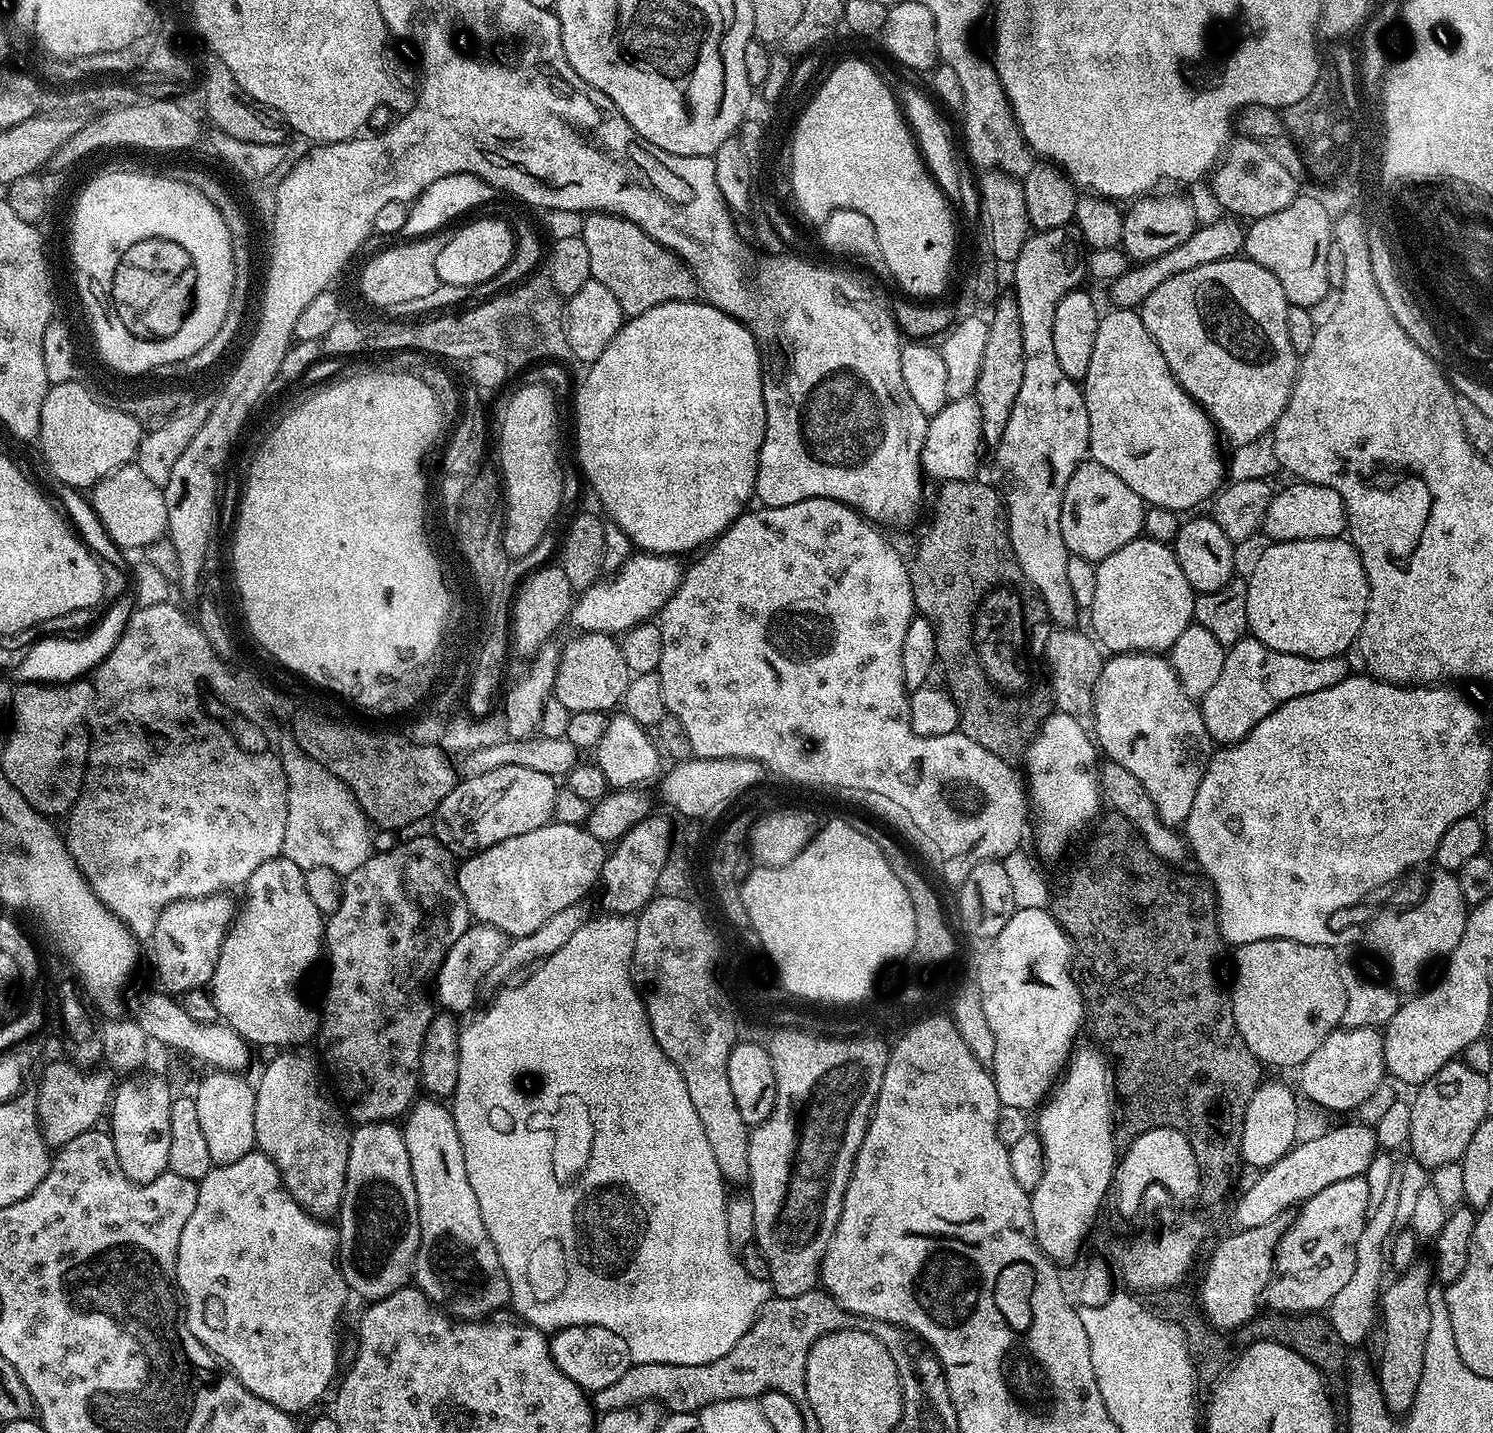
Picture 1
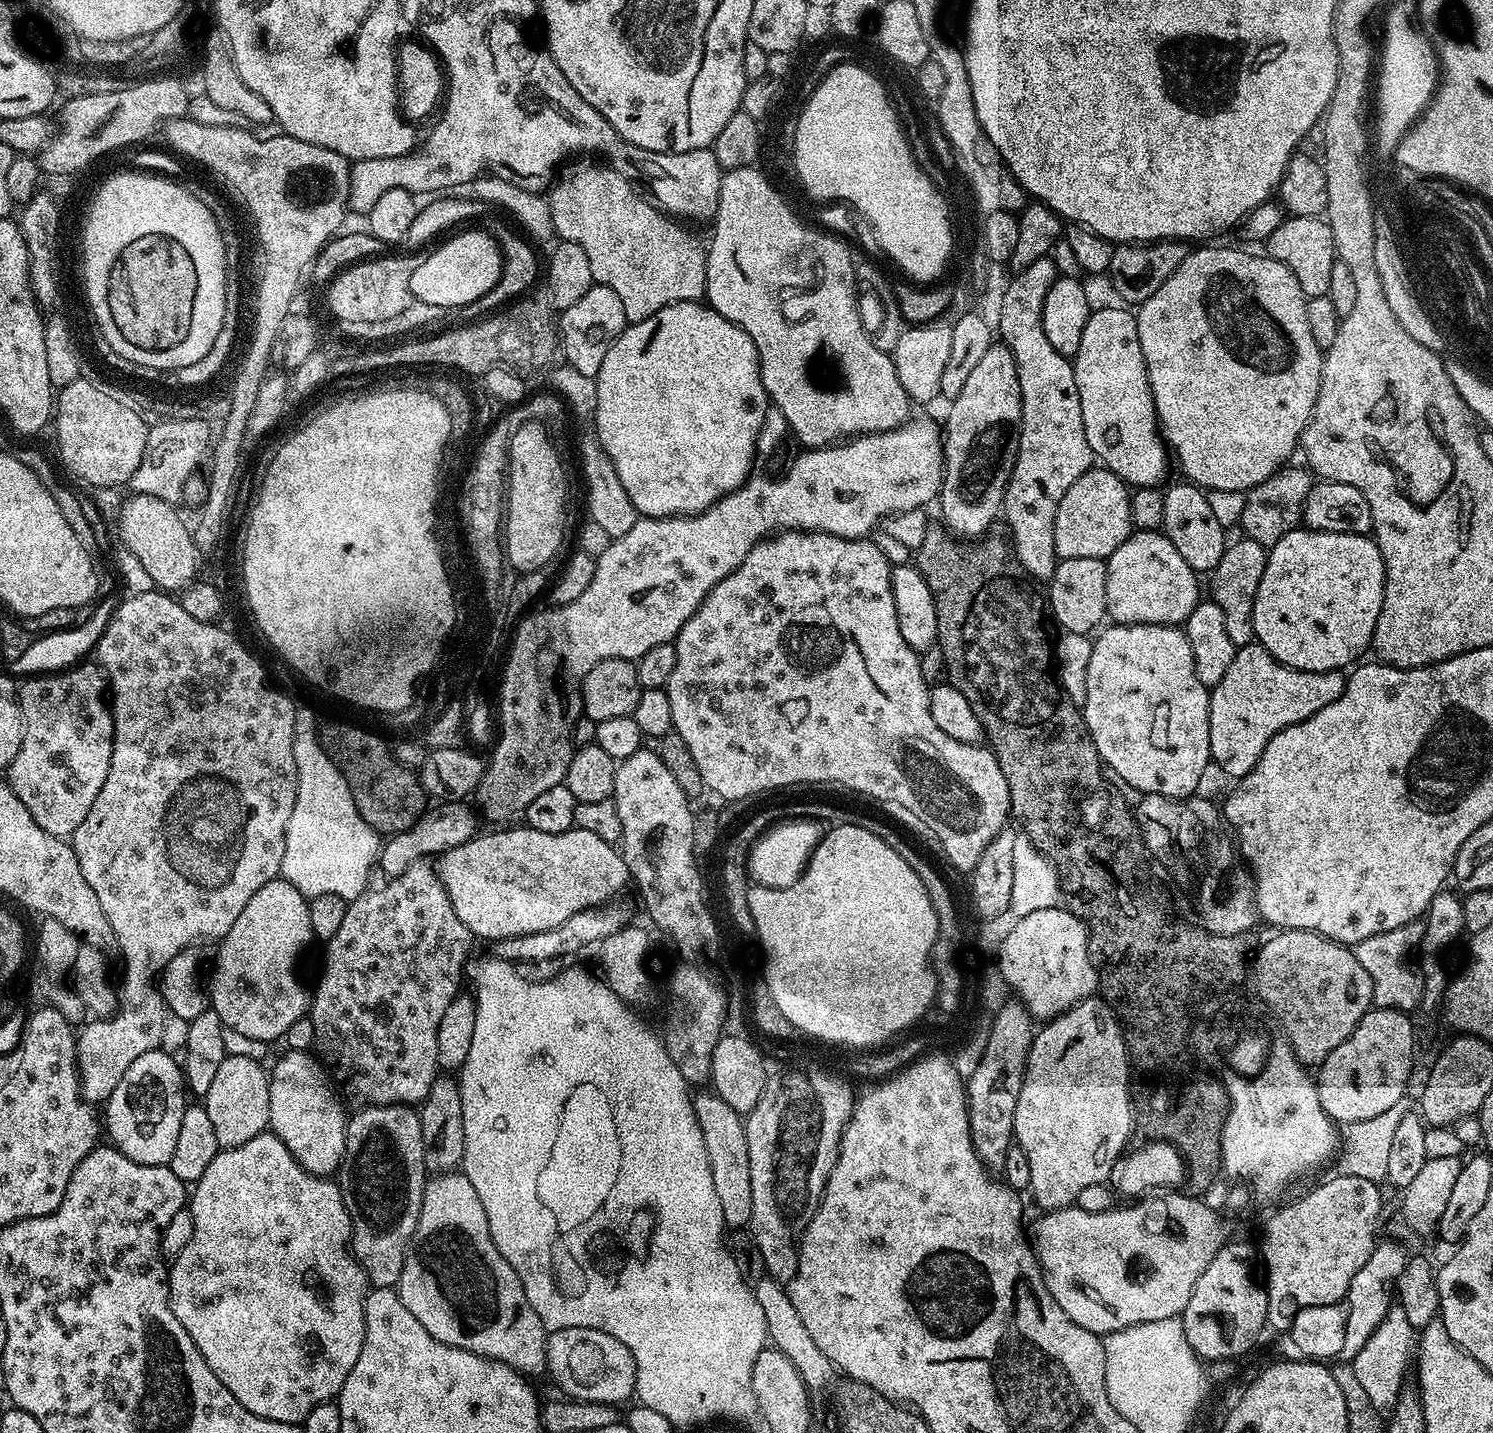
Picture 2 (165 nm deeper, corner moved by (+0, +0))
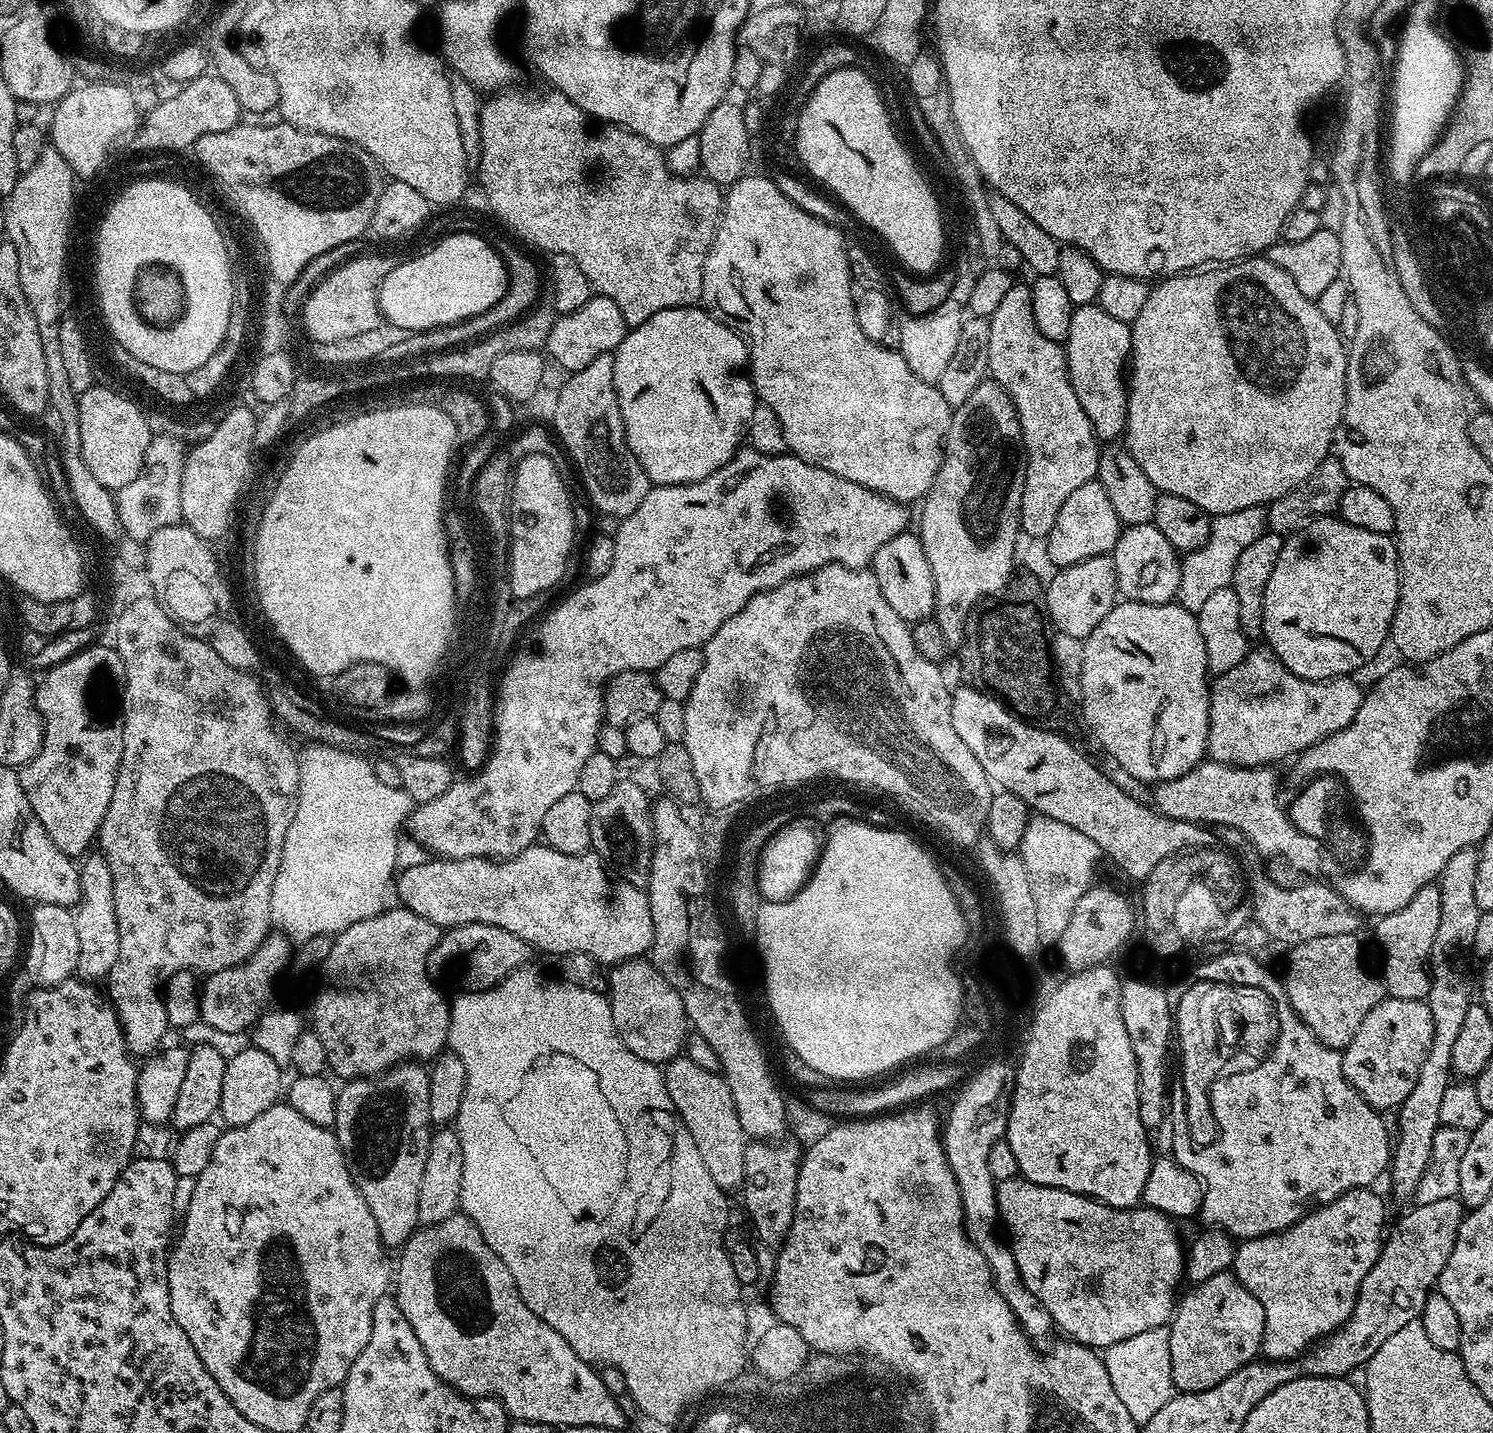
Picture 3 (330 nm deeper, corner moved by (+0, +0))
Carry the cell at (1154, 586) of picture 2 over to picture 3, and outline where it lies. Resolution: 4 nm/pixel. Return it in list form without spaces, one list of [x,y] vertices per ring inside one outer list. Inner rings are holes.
[[[1128,526],[1121,531],[1110,553],[1116,571],[1116,587],[1126,600],[1172,602],[1176,600],[1178,553],[1155,526]]]

